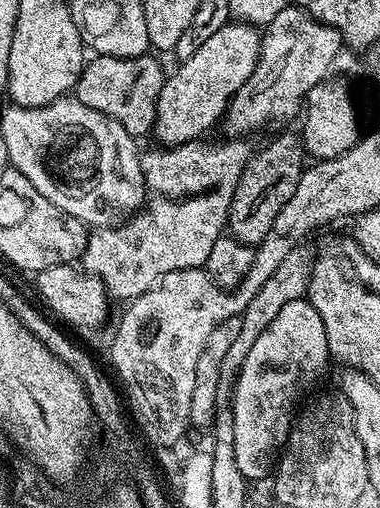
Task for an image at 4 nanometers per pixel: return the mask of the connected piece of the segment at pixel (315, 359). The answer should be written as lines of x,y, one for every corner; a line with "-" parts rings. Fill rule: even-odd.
305,298
283,304
279,316
263,328
263,336
251,344
251,352
243,360
231,395
235,464
239,464
239,472
243,472
246,480
268,479
274,473
275,463
293,429
293,405
324,376
329,362
331,355
323,316

